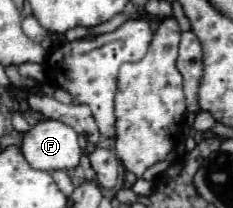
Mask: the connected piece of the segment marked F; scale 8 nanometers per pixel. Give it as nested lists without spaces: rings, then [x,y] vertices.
[[[40,121],[36,127],[24,133],[20,145],[26,161],[34,169],[74,169],[80,161],[78,133],[62,121]]]

